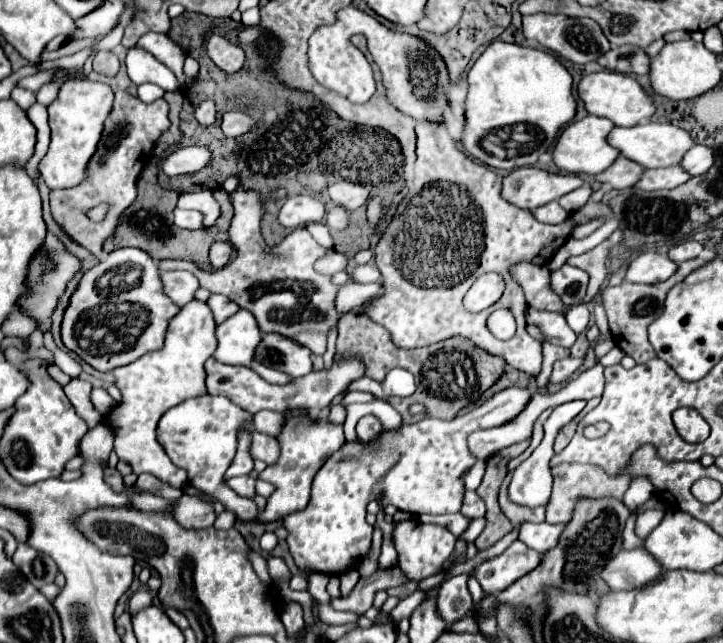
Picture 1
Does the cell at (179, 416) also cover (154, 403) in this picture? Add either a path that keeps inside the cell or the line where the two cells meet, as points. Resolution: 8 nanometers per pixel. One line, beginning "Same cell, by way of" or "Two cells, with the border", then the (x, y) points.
Two cells, with the border (165, 453), (163, 447), (156, 439), (156, 429), (163, 414), (167, 410), (182, 404), (185, 400), (198, 398), (207, 393)

